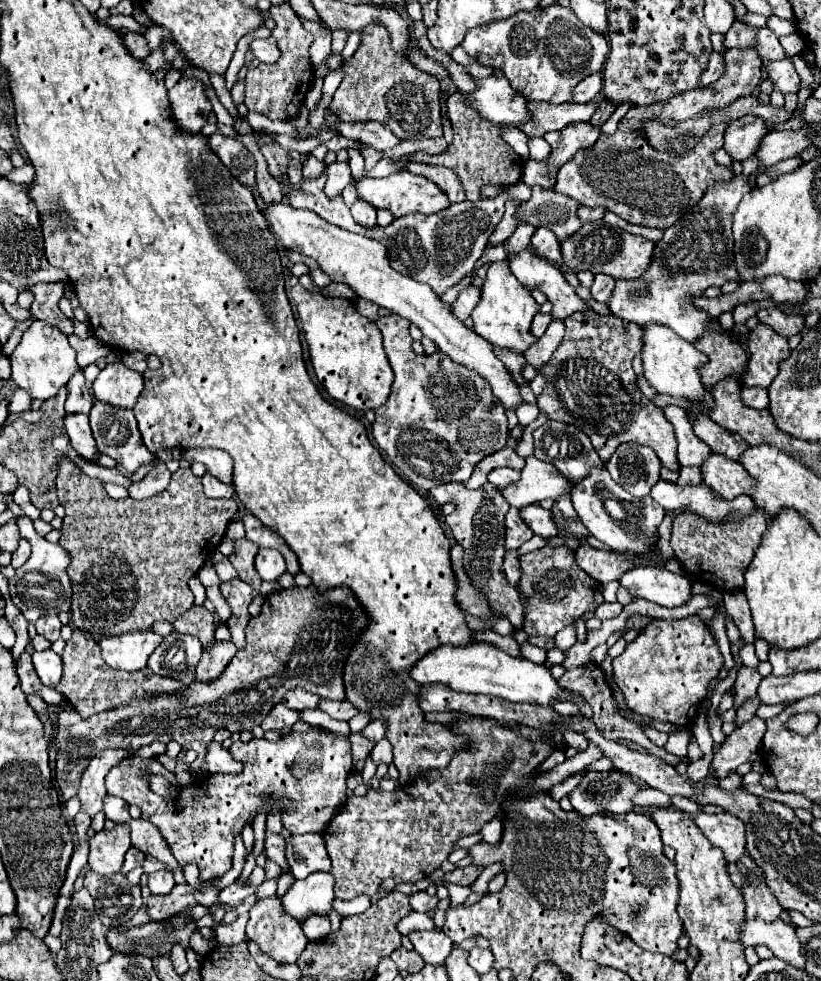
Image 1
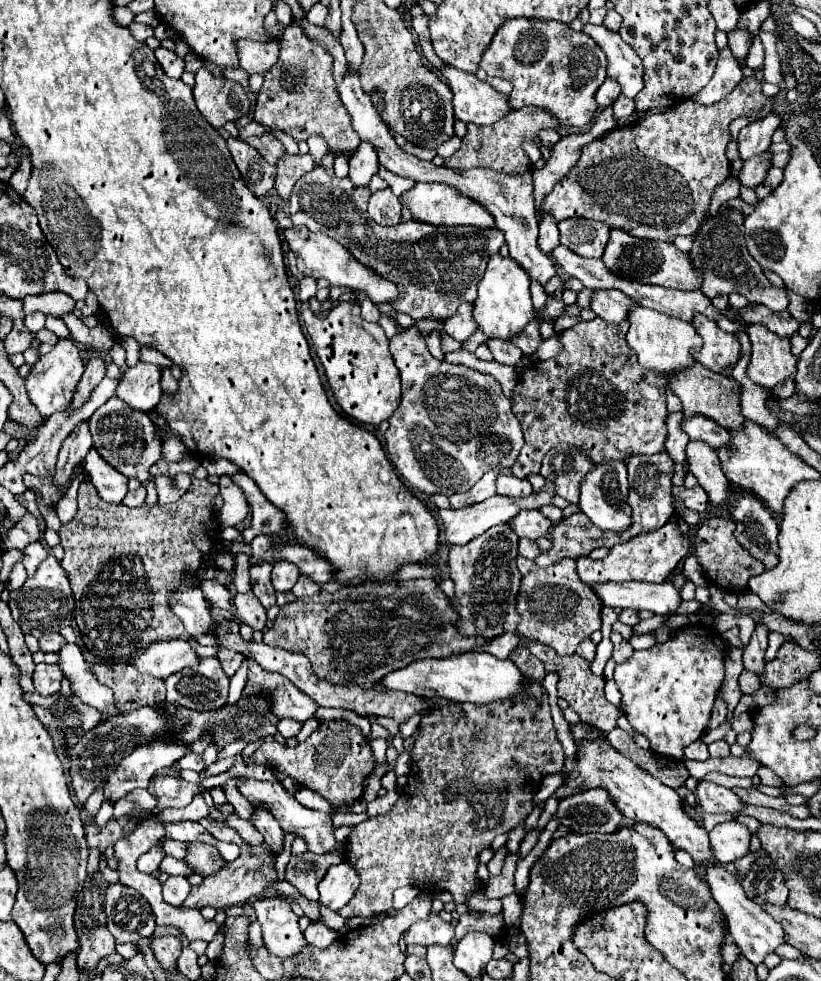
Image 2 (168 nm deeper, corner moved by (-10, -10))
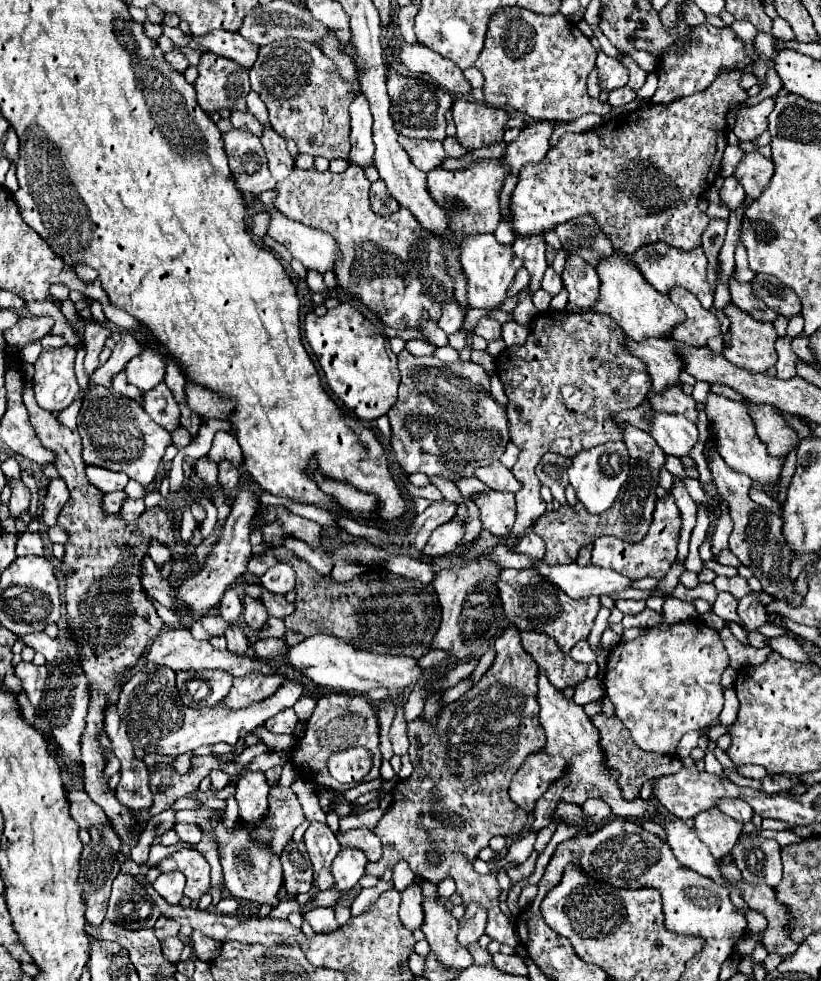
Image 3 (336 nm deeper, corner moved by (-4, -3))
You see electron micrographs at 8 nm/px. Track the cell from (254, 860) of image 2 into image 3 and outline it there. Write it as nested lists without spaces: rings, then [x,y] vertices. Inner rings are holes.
[[[271,788],[269,808],[269,816],[253,832],[253,838],[265,842],[279,854],[293,838],[295,828],[305,820],[305,816],[297,796],[289,788]]]

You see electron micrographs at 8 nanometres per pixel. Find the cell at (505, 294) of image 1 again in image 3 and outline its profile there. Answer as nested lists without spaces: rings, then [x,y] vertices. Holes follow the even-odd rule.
[[[475,234],[465,236],[461,244],[461,264],[469,278],[469,308],[499,308],[505,300],[507,288],[513,282],[517,270],[523,266],[523,262],[515,256],[511,246],[505,246],[495,240],[493,234]]]

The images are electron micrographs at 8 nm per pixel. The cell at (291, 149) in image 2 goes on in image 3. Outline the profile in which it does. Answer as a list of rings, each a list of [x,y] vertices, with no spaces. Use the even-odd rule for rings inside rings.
[[[203,54],[197,66],[199,78],[195,82],[199,106],[205,112],[227,110],[247,110],[245,98],[251,92],[249,72],[217,54]],[[227,84],[227,96],[225,96]]]

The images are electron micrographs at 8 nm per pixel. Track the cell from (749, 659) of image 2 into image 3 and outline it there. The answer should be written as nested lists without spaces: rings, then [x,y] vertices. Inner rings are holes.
[[[747,594],[739,600],[737,614],[741,616],[747,630],[757,630],[767,622],[767,610],[755,594]]]

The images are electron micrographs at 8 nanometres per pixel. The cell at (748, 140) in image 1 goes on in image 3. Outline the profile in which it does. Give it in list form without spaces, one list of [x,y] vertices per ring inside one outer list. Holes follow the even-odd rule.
[[[765,98],[755,106],[739,108],[735,114],[735,126],[733,126],[733,132],[737,134],[737,138],[753,142],[759,134],[763,134],[767,130],[767,116],[771,114],[773,104],[775,104],[773,98]]]

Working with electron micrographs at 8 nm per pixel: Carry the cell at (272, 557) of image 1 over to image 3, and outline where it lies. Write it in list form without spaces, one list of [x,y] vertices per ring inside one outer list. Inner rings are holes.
[[[279,562],[261,576],[261,586],[273,594],[287,594],[295,590],[295,570],[289,564]]]

